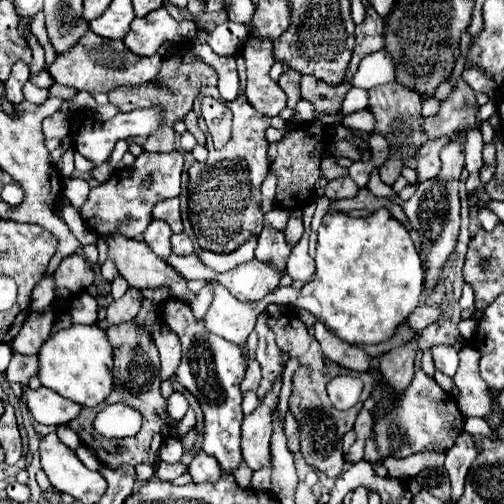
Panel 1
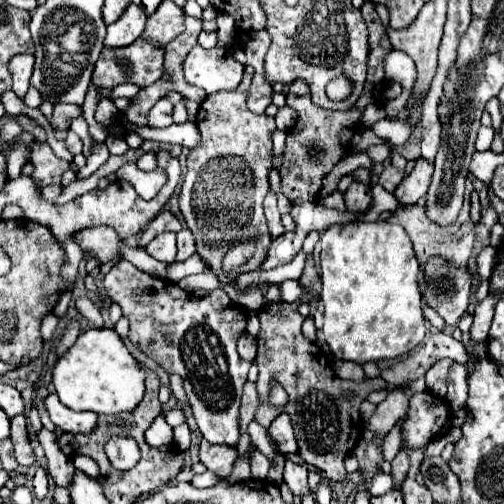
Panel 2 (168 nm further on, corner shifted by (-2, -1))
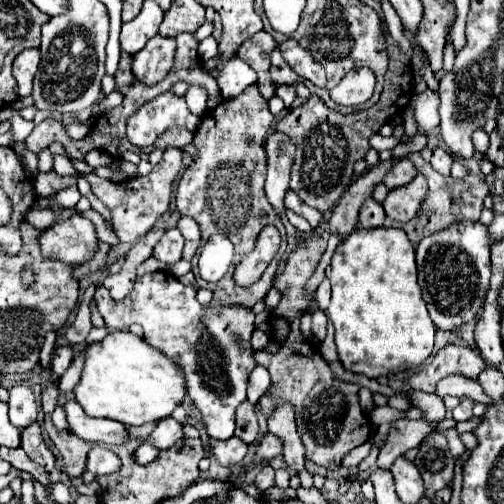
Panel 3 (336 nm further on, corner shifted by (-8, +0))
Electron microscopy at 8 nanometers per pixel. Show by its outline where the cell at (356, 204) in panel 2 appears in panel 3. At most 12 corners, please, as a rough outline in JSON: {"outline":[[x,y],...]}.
{"outline":[[368,198],[360,208],[362,228],[380,228],[386,214],[380,202]]}

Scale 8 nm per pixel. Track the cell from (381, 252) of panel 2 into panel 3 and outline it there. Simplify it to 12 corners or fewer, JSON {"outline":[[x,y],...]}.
{"outline":[[358,228],[332,256],[342,366],[420,366],[436,326],[398,228]]}

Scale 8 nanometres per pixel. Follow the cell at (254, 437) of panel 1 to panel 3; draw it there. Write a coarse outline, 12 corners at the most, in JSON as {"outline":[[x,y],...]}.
{"outline":[[262,466],[254,484],[262,492],[274,486],[274,470]]}

